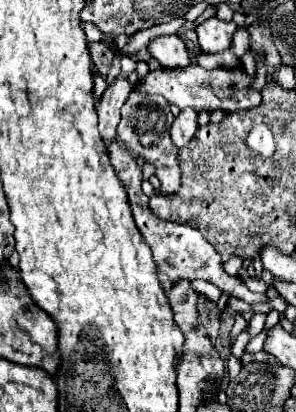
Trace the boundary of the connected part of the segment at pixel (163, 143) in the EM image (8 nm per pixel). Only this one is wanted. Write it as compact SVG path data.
M132 90L126 104L122 106L122 122L118 124L118 140L134 154L142 156L146 162L156 166L156 176L160 180L160 192L164 196L172 196L180 190L180 166L178 166L178 150L172 146L168 138L168 126L174 116L170 112L170 104L162 96L152 96L144 90Z

